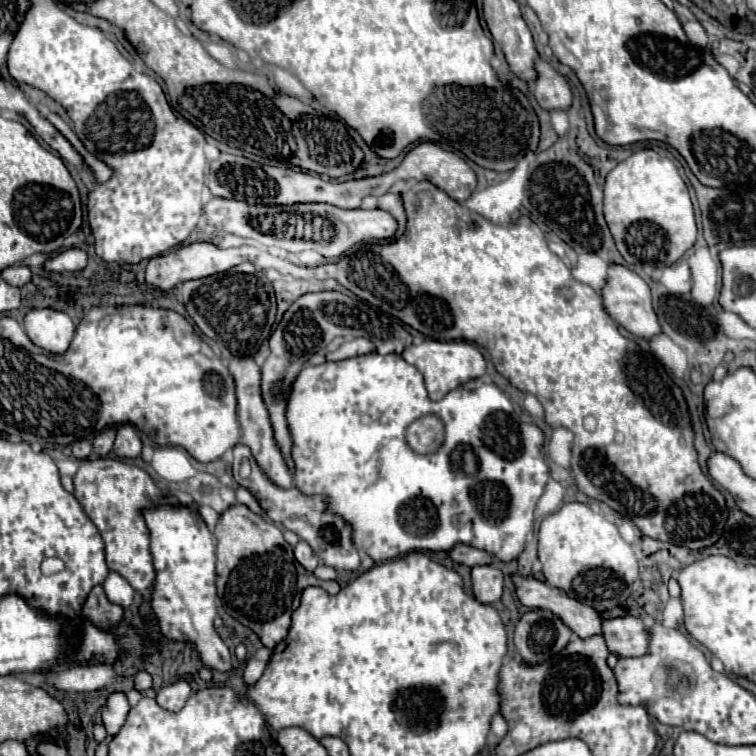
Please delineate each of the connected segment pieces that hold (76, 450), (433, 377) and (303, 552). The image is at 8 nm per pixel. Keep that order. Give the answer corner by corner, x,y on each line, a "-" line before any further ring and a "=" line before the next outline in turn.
80,440
80,442
76,442
76,444
72,446
72,454
74,454
76,458
84,460
84,458
88,458
88,456
92,454
92,444
90,444
88,440
=
409,332
413,338
412,344
402,352
402,358
416,366
422,376
428,390
430,400
444,398
450,390
458,388
460,384
480,378
486,372
486,362
480,348
471,342
464,340
440,341
425,337
420,332
=
302,540
294,546
294,556
296,556
296,560
298,560
306,570
310,570
310,572
312,572
312,570
318,566
318,562
320,562
318,556
314,554
314,550
312,550
306,542
302,542

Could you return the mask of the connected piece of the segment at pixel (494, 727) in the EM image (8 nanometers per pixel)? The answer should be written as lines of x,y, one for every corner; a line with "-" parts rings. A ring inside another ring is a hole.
494,714
494,716
492,716
492,722
490,722
490,732
492,732
496,738
504,738
504,736
506,736
506,730
508,730
506,720
504,720
500,714

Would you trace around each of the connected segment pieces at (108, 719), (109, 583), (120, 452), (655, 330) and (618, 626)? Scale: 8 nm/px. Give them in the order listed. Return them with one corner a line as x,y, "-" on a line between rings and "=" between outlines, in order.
112,692
110,696
106,696
106,704
104,704
104,710
102,710
102,720
104,720
104,726
108,728
110,736
114,736
122,728
122,724
126,722
128,712
130,712
130,706
128,706
128,700
126,700
124,692
=
116,572
108,574
108,578
104,582
104,592
106,592
106,596
108,596
110,602
114,602
114,604
118,604
122,608
130,606
132,598
134,598
132,586
120,574
116,574
=
122,424
116,434
114,454
118,458
138,458
140,450
142,450
142,442
136,428
132,424
=
608,266
608,274
610,280
606,284
606,288
602,290
602,298
604,298
604,308
606,312
622,326
626,328
630,334
634,334
636,338
644,338
650,340
652,336
660,334
662,328
658,324
656,312
652,308
652,296
650,296
650,286
632,270
628,270
626,266
=
622,616
602,622
602,636
606,638
606,646
616,656
642,656
648,650
648,628
640,618

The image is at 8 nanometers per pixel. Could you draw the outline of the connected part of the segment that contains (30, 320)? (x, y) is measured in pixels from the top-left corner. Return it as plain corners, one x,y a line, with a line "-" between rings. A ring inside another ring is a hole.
54,308
30,310
24,316
24,330
36,346
52,354
66,352
74,336
74,324
70,316

